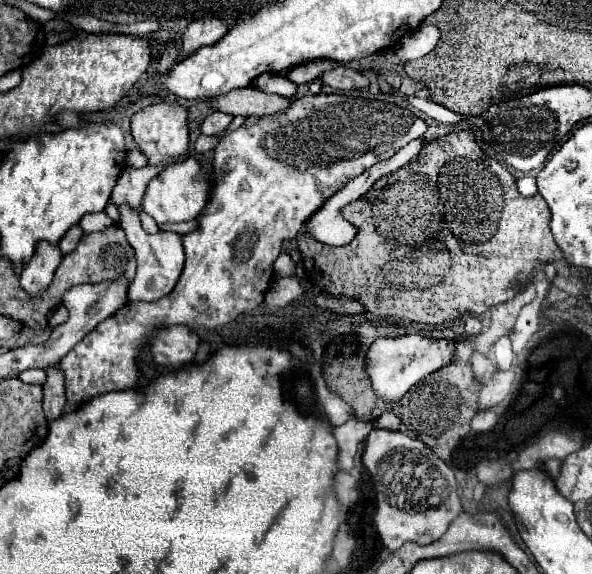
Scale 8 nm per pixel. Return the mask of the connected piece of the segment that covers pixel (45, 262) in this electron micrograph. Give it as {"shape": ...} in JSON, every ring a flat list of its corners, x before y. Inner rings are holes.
{"shape":[[40,244,38,252,32,256,32,260,24,266,20,274,22,290,32,298,46,292,46,288,52,284,52,278,60,260,62,260,62,254,58,246]]}

